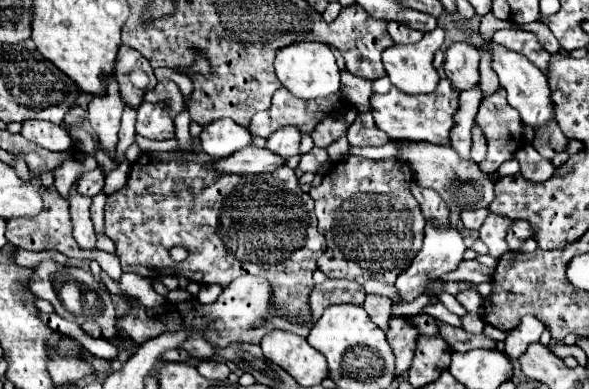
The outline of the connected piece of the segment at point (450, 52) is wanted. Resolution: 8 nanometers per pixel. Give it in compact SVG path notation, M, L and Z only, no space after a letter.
M453 43L445 53L443 65L455 89L471 89L479 81L479 53L469 43Z

